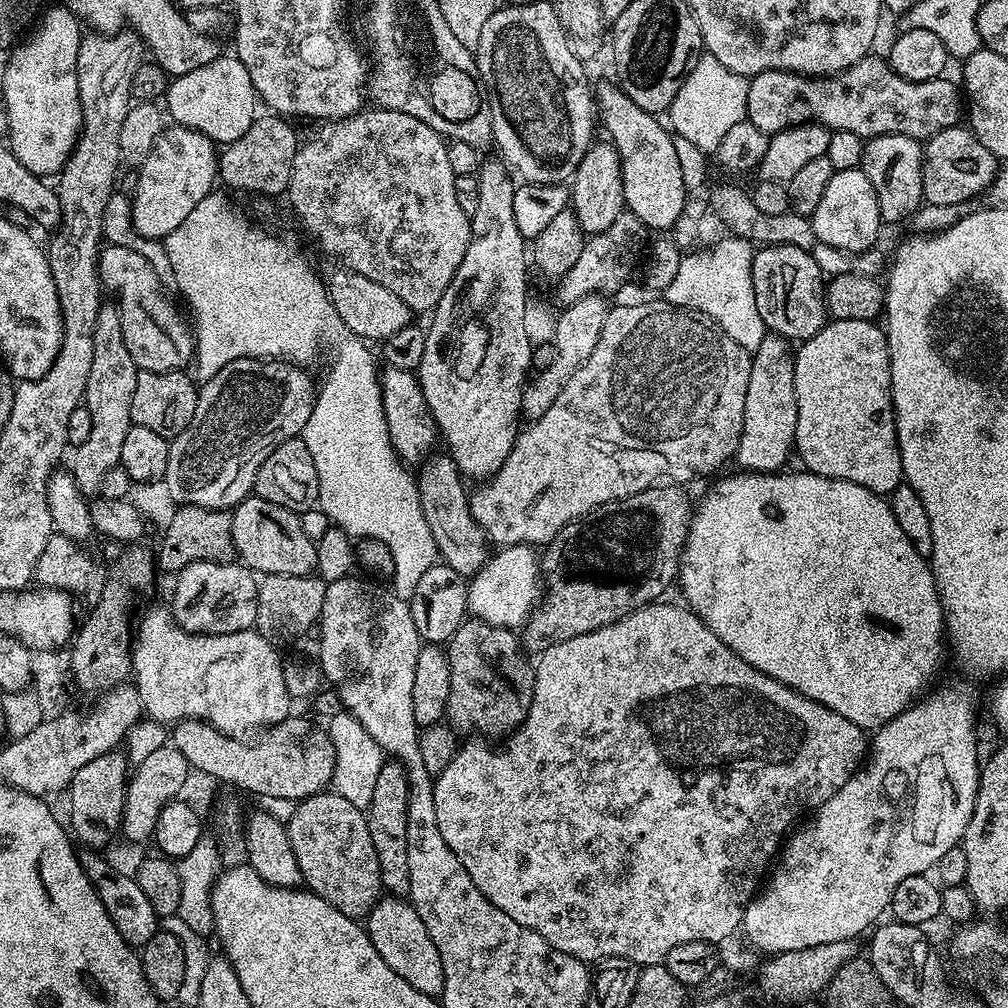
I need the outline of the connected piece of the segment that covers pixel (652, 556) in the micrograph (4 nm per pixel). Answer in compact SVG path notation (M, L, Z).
M660 484L655 488L647 488L633 496L627 496L621 500L611 500L602 506L598 506L594 510L590 510L580 519L570 522L563 528L554 539L552 539L543 549L540 556L540 570L542 573L543 596L539 601L538 607L531 616L528 617L527 624L522 628L522 643L529 653L539 654L551 644L564 642L566 638L574 638L578 634L588 634L590 630L598 630L602 626L612 624L615 620L620 620L623 616L628 616L631 612L635 612L638 608L644 608L647 604L657 603L661 599L660 596L668 587L673 587L674 581L677 579L684 543L688 537L688 523L692 520L694 511L694 500L684 493L685 489L679 484Z

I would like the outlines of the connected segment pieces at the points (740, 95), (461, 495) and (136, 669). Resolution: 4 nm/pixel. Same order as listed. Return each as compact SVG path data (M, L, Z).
M704 54L698 63L688 70L688 77L682 82L672 107L668 109L667 119L672 119L670 128L673 133L701 148L705 154L715 153L718 142L726 135L726 130L737 122L746 119L746 94L749 77L734 74L718 58Z
M433 454L420 467L420 472L417 471L416 474L419 501L422 502L422 510L426 514L426 526L430 526L430 534L434 534L439 559L466 578L476 576L480 567L488 561L490 541L472 516L468 505L468 490L462 484L462 473L447 454Z
M171 607L148 608L144 612L144 617L138 620L134 628L134 639L132 641L132 670L131 679L136 685L140 701L144 707L144 712L151 719L160 721L165 726L171 726L178 720L204 720L207 724L213 724L219 732L225 732L228 736L237 738L247 737L247 732L259 733L261 730L267 730L272 725L282 722L293 711L294 697L286 690L286 682L282 679L282 670L284 669L284 660L282 656L276 653L277 645L269 641L266 637L260 636L255 630L249 630L238 633L210 634L207 636L202 633L188 633L186 630L176 624L176 617L172 615Z

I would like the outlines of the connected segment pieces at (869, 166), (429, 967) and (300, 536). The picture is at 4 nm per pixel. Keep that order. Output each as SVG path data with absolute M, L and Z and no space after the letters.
M882 134L871 137L865 143L860 167L864 169L866 178L870 178L870 186L874 186L880 219L885 225L900 224L904 219L907 221L925 203L923 165L924 149L921 141L914 138L906 138L902 134Z
M385 895L368 911L366 927L370 942L374 942L374 950L382 954L386 966L390 966L394 974L406 978L406 982L410 982L414 990L422 990L422 994L443 997L444 971L438 946L434 946L434 938L426 934L426 925L422 918L418 918L411 902L399 896Z
M250 494L230 512L232 541L243 566L256 574L310 576L317 571L317 541L308 537L299 515L289 508Z

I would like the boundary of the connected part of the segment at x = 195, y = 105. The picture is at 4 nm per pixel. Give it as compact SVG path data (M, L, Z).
M221 54L205 66L179 73L169 83L164 95L165 102L167 115L173 123L204 133L213 143L222 146L237 141L258 114L258 97L250 74L234 54Z

